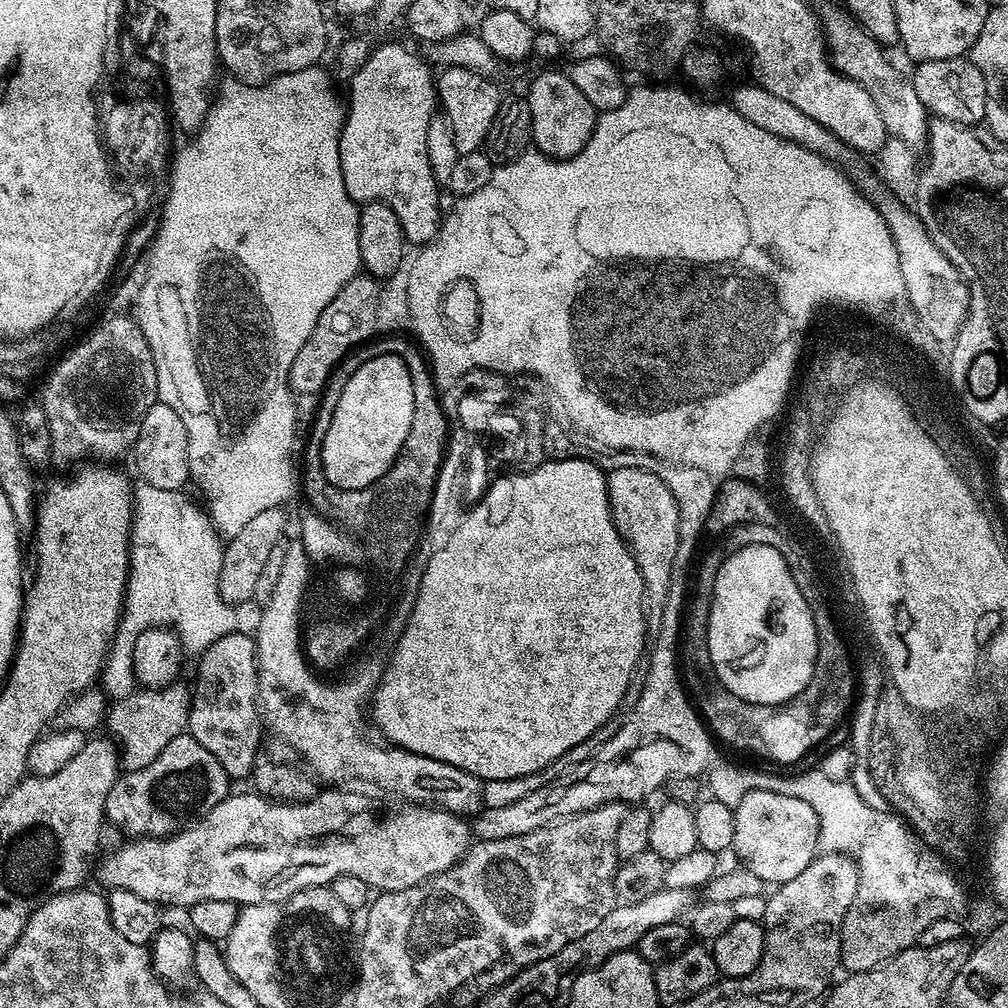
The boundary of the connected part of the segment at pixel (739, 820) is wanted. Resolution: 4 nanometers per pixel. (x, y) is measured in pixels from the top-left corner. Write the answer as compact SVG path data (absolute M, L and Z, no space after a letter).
M758 788L745 793L734 811L736 818L731 851L736 852L740 859L737 861L758 874L765 885L779 886L790 882L790 878L798 878L798 874L802 874L802 870L816 859L822 844L820 815L810 802Z

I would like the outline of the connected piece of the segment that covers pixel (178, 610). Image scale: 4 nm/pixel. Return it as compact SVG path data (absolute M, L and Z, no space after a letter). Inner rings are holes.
M191 499L175 503L175 515L164 516L162 522L158 566L152 568L152 580L142 586L144 590L126 589L124 592L120 627L108 650L102 673L103 691L113 701L127 698L137 687L133 652L136 639L144 631L171 626L179 643L196 654L203 654L212 643L237 631L237 609L226 604L220 596L219 574L224 556L221 533L213 524L211 515L201 505L200 508Z

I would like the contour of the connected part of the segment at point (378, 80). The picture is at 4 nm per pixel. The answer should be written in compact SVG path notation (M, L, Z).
M384 44L381 48L373 47L368 53L368 60L357 70L356 75L351 77L352 101L349 102L348 108L346 104L346 115L343 117L340 129L340 165L342 166L344 185L350 194L350 198L360 206L373 202L390 206L390 210L394 210L394 214L398 214L398 222L404 231L404 239L409 245L427 244L435 240L436 233L439 232L442 223L442 211L440 212L440 190L442 192L442 188L431 172L426 144L427 127L430 126L438 108L438 84L434 79L434 72L432 76L431 71L433 72L433 69L423 55L416 53L415 56L410 49L403 48L400 44Z

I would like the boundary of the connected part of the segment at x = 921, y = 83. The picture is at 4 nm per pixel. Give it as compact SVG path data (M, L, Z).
M964 56L945 60L921 60L915 65L910 85L917 92L928 114L942 120L976 126L984 120L988 101L988 83L980 68Z

